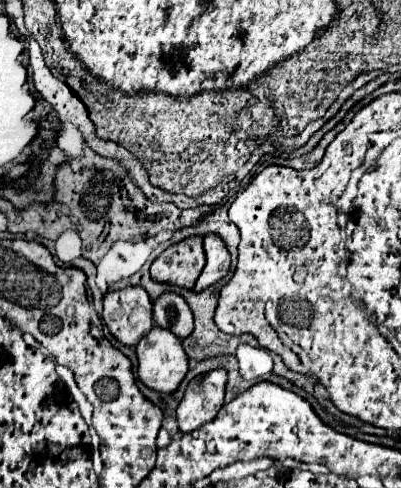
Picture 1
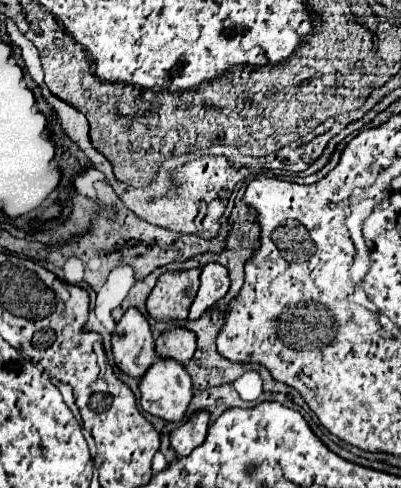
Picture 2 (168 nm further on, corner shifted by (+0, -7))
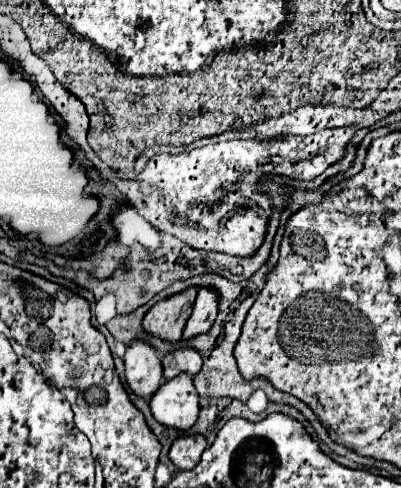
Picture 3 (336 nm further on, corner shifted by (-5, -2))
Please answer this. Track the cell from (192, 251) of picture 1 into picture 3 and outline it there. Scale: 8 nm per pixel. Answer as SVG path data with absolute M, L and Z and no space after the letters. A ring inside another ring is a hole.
M188 287L182 293L170 295L158 301L144 317L144 329L168 341L180 341L192 305L196 301L196 287Z

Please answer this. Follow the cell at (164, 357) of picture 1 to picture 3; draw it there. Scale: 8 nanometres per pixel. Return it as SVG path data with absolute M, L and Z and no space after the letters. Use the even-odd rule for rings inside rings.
M180 373L174 379L166 379L152 395L150 409L158 423L176 429L190 429L200 411L192 375Z

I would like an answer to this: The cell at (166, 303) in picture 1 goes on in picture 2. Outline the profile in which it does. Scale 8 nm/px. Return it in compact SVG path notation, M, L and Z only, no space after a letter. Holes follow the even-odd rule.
M173 328L155 340L155 348L159 358L173 358L185 366L197 348L197 342L193 332L185 328Z

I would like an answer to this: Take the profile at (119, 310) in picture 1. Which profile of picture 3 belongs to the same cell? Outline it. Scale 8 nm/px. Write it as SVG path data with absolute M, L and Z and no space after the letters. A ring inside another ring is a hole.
M134 339L124 355L126 381L136 395L152 395L162 383L162 363L156 349L144 339Z

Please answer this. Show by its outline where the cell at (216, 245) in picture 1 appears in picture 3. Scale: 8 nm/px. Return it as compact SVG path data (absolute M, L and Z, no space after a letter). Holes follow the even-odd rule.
M200 287L198 289L192 317L188 319L188 323L184 327L182 339L190 339L194 335L200 335L200 333L208 331L208 327L212 327L212 323L218 315L218 301L220 301L220 295L212 287Z

